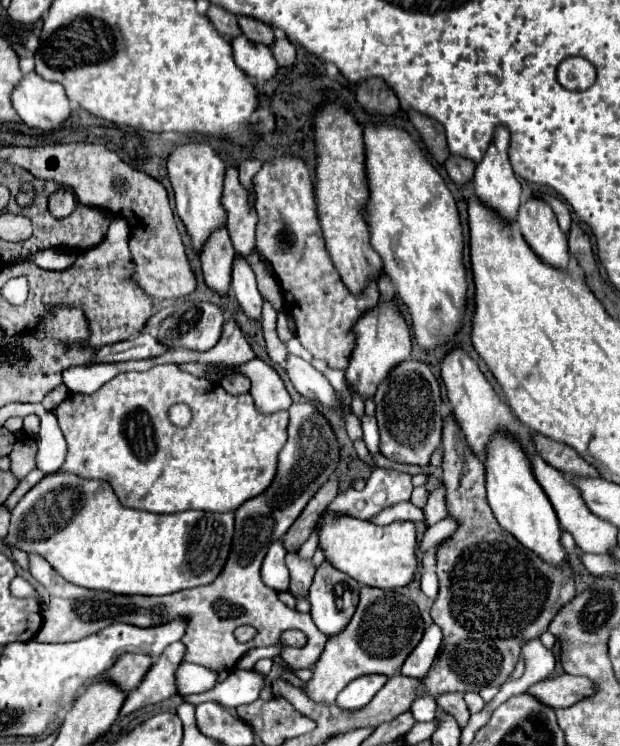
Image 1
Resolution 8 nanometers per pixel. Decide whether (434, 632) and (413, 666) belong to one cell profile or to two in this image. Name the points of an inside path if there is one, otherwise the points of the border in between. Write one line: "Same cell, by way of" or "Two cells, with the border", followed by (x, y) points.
Same cell, by way of (418, 671)

